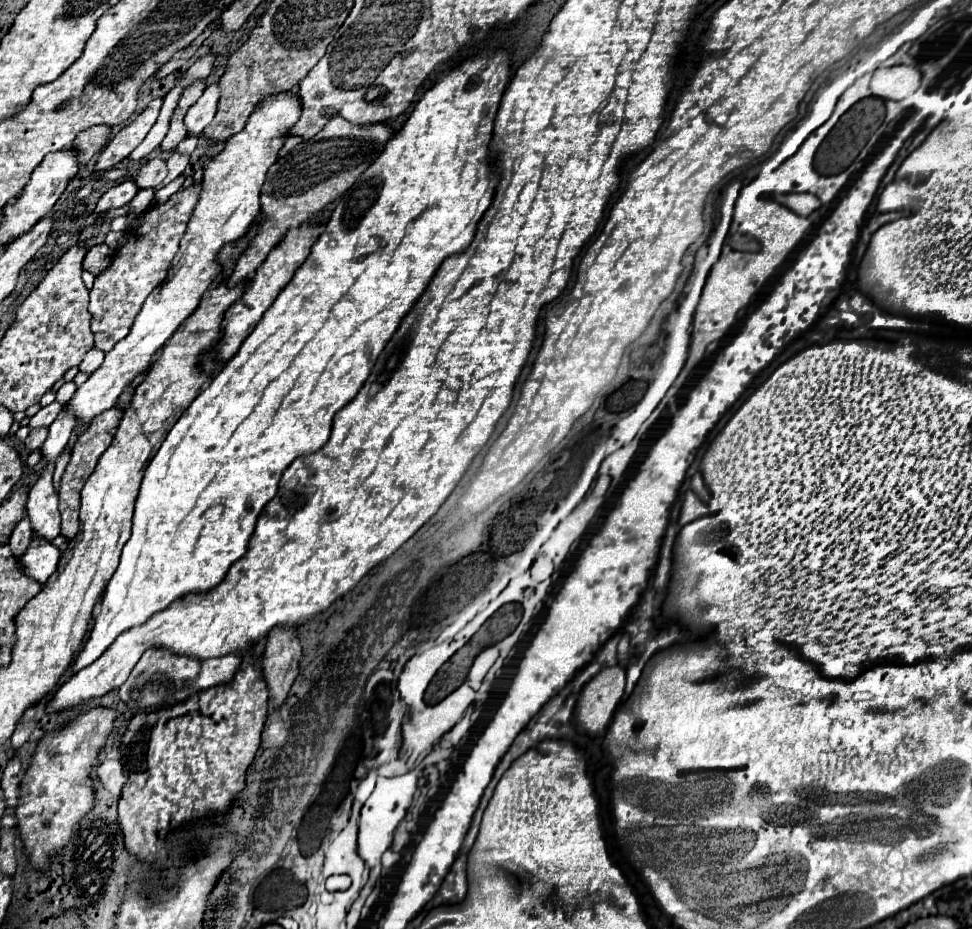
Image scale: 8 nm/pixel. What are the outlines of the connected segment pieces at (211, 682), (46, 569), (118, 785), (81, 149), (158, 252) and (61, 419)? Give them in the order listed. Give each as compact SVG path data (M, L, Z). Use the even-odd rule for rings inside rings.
M226 654L226 656L202 660L200 674L194 680L190 680L186 686L204 690L204 688L212 688L212 686L224 684L224 682L228 682L234 676L238 666L240 666L240 656L238 654Z
M34 536L26 554L18 558L18 564L26 574L30 574L40 584L46 584L46 580L56 572L60 560L60 552L52 542Z
M104 760L98 770L96 770L96 776L98 780L102 782L102 786L112 792L112 794L120 794L122 786L126 784L126 774L124 774L124 768L120 764L120 760Z
M92 126L88 130L82 130L74 138L74 152L78 154L78 166L86 166L94 154L98 154L110 140L112 128L110 126Z
M190 186L186 190L178 190L164 206L146 210L144 224L138 226L130 234L130 240L114 252L110 268L96 278L94 288L90 292L90 314L92 334L98 350L110 352L116 346L116 342L128 336L144 300L166 278L166 272L172 264L172 258L178 252L178 244L184 236L186 224L198 202L198 196L200 186Z
M64 408L58 414L58 418L50 424L50 434L48 434L48 438L42 446L42 454L44 454L46 462L56 462L58 460L60 452L64 450L64 446L70 440L70 434L72 434L74 426L76 426L74 414L68 408Z

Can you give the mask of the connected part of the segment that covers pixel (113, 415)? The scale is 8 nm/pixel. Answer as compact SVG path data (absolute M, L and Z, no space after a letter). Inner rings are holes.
M110 408L106 412L102 412L102 416L96 416L90 426L78 436L74 448L72 448L72 460L70 464L66 466L66 472L62 476L62 484L60 484L60 512L62 512L62 536L66 540L72 540L76 534L78 534L78 526L80 526L80 520L78 520L78 510L80 510L80 490L84 488L88 476L94 472L96 464L98 464L98 458L106 452L106 448L110 446L110 440L112 440L112 432L110 430L116 430L118 424L120 424L120 418L122 418L122 412L116 410L116 408Z

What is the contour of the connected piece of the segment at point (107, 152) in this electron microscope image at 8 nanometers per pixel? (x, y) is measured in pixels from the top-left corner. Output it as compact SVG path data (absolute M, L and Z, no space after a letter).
M160 98L152 100L150 106L148 106L140 116L136 116L134 122L130 122L128 126L124 126L124 128L110 140L110 144L100 152L94 170L96 170L96 172L110 170L110 168L116 166L120 160L128 158L130 152L146 138L146 134L148 134L150 128L154 126L154 122L156 122L156 118L158 118L158 114L160 114L160 106L162 106L162 100L160 100Z

